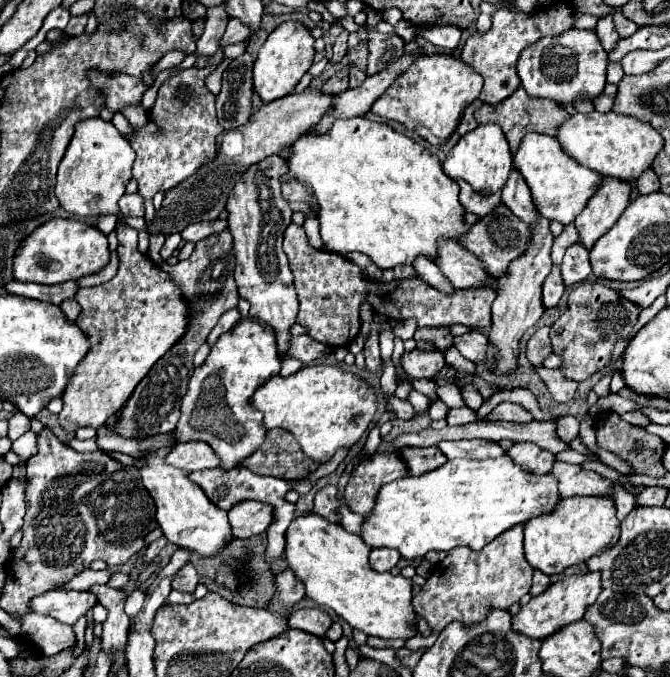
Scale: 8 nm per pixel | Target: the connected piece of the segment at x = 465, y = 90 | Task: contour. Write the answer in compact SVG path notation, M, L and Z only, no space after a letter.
M431 54L419 56L407 72L397 76L397 80L375 100L371 110L387 120L397 120L407 130L419 134L429 144L441 146L447 142L451 132L457 128L465 108L477 100L483 86L483 76L473 68L467 68L459 56L453 54Z

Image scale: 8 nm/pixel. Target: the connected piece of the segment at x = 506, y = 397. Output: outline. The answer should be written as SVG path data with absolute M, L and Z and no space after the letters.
M527 388L499 390L499 392L495 392L489 400L485 400L485 402L483 402L483 406L481 406L475 414L479 416L479 420L483 420L483 418L487 418L487 414L489 414L489 412L493 412L493 408L495 408L497 404L501 404L501 402L513 402L513 404L523 406L525 410L529 410L529 412L533 414L533 418L535 418L535 420L541 420L541 418L555 418L555 416L545 414L545 412L539 408L537 398L535 398L535 396L531 394L531 390L527 390Z

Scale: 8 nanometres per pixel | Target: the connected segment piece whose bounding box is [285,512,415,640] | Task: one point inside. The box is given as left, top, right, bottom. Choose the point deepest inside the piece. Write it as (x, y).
(333, 564)

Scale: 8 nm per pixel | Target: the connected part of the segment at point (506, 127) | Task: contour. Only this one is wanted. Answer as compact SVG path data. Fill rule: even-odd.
M519 88L517 92L513 92L505 102L497 104L497 106L491 106L491 104L483 104L479 108L479 112L475 112L475 120L479 124L487 124L487 122L495 122L501 126L509 146L511 146L511 152L515 154L525 132L527 130L539 130L539 132L545 132L549 136L555 136L555 132L559 130L559 124L563 124L563 120L567 120L569 114L565 108L561 108L559 104L551 102L551 100L543 100L543 98L533 98L533 96L527 96L527 92L523 92L523 88ZM537 116L545 116L545 124L539 124ZM545 126L545 128L543 128Z

